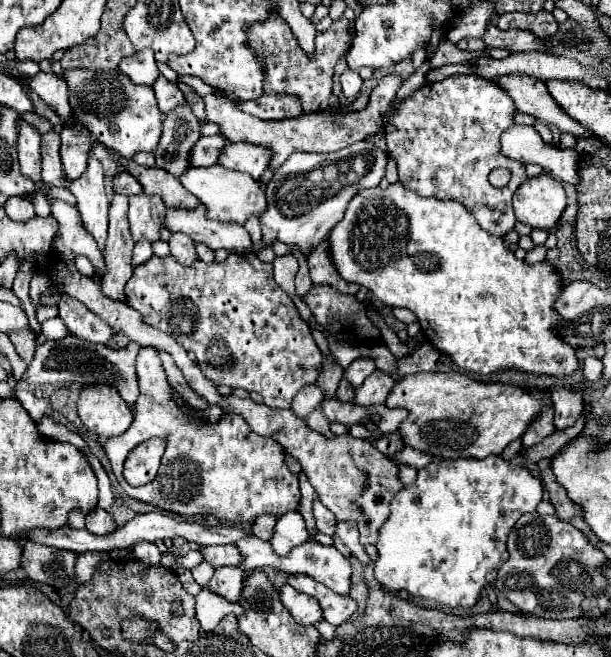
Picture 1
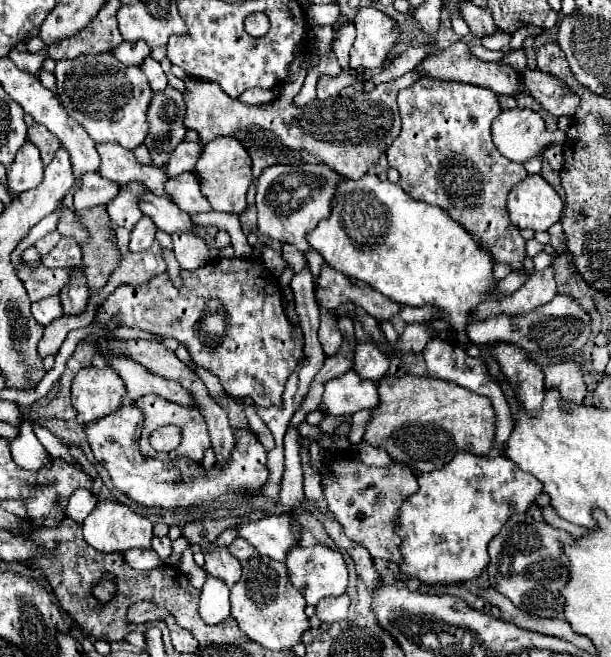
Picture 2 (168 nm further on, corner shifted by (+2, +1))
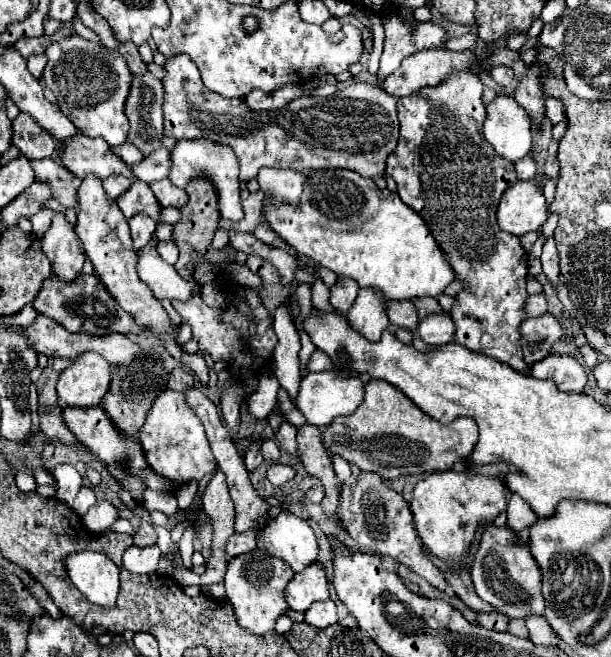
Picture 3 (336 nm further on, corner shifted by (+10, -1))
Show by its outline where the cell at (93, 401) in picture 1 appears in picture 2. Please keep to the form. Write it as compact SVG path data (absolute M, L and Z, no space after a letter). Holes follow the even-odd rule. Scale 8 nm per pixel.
M82 368L72 382L72 406L84 424L114 414L126 394L122 378L112 368Z

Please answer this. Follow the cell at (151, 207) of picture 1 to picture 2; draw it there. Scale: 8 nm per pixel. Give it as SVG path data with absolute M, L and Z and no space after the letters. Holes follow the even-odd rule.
M132 182L128 186L122 186L118 196L106 204L108 214L116 226L124 226L126 230L132 230L136 226L136 222L144 216L138 206L138 196L144 192L146 192L146 186Z

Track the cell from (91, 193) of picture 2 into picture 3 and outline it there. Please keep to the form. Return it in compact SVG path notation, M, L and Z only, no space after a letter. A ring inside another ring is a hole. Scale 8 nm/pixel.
M52 158L44 160L30 160L30 166L36 172L36 182L44 182L52 188L52 196L64 206L64 208L76 208L78 200L78 186L80 178L70 174L62 164L56 164Z

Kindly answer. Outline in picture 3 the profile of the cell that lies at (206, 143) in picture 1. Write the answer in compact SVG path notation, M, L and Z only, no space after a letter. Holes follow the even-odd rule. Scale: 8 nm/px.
M158 148L156 152L152 152L152 156L146 156L142 162L132 166L132 174L146 184L164 180L168 172L170 172L170 150L166 148Z

